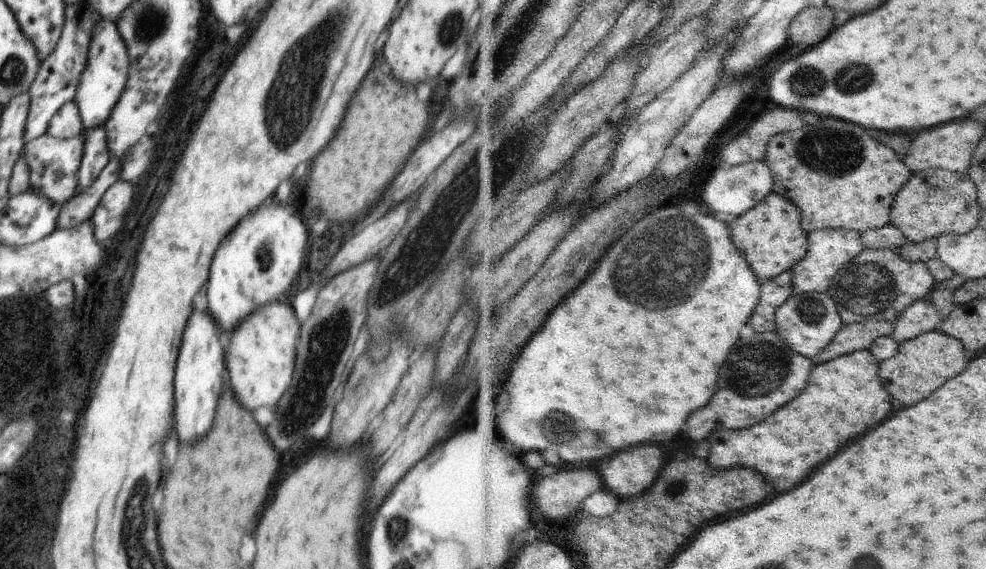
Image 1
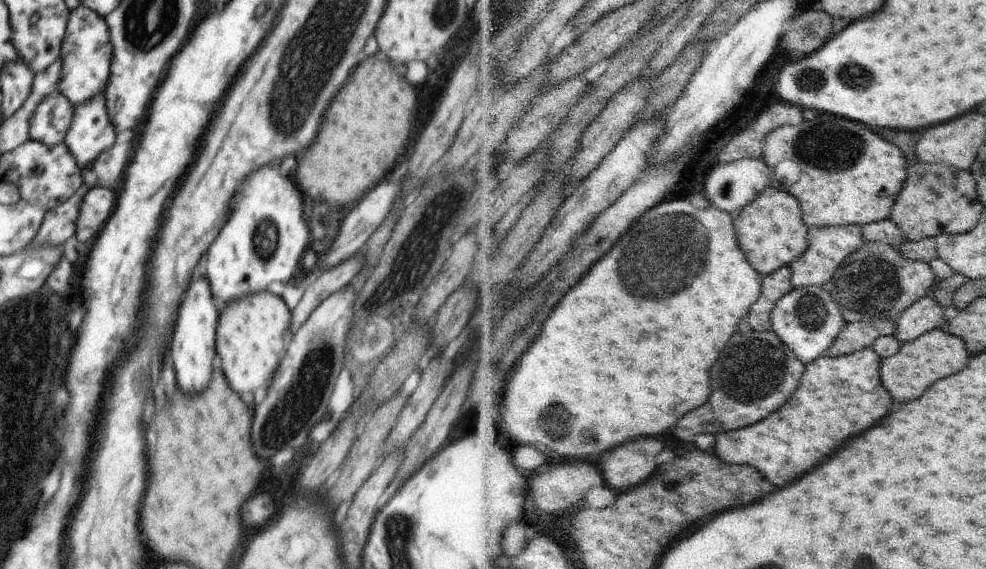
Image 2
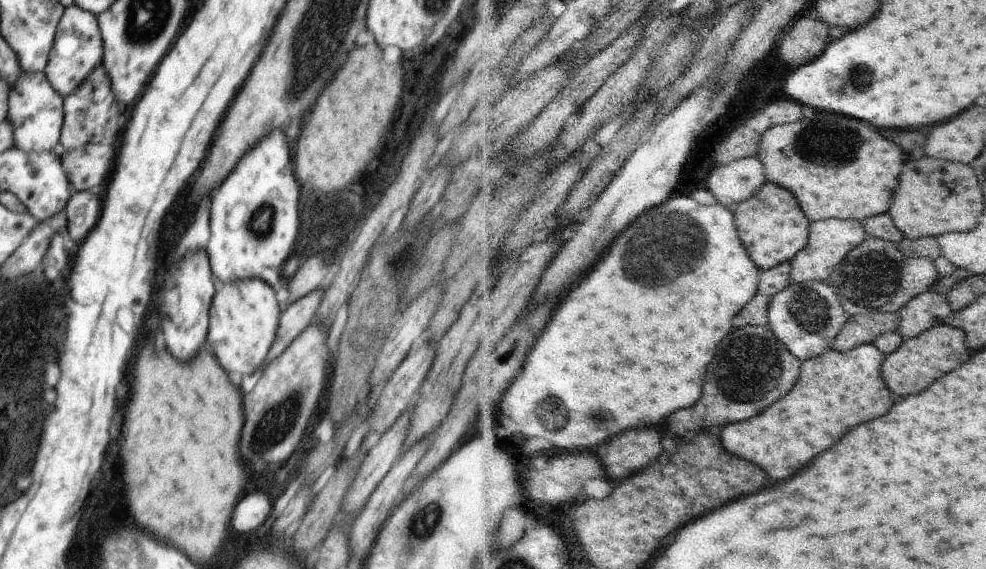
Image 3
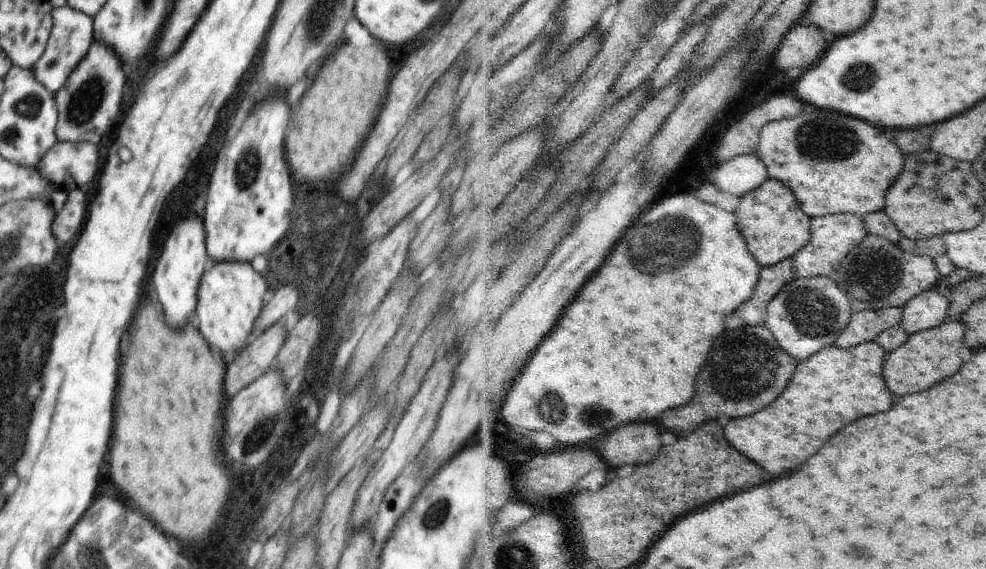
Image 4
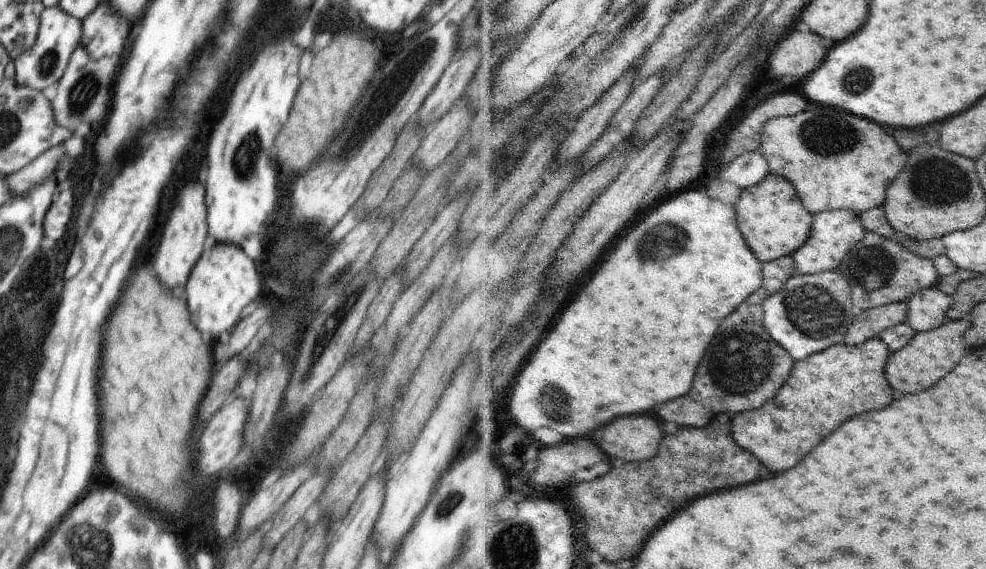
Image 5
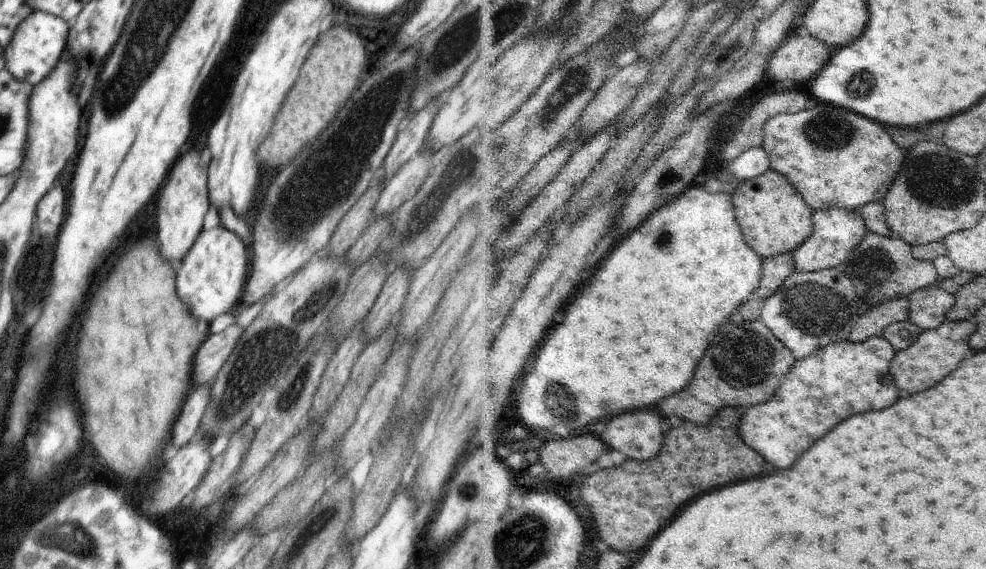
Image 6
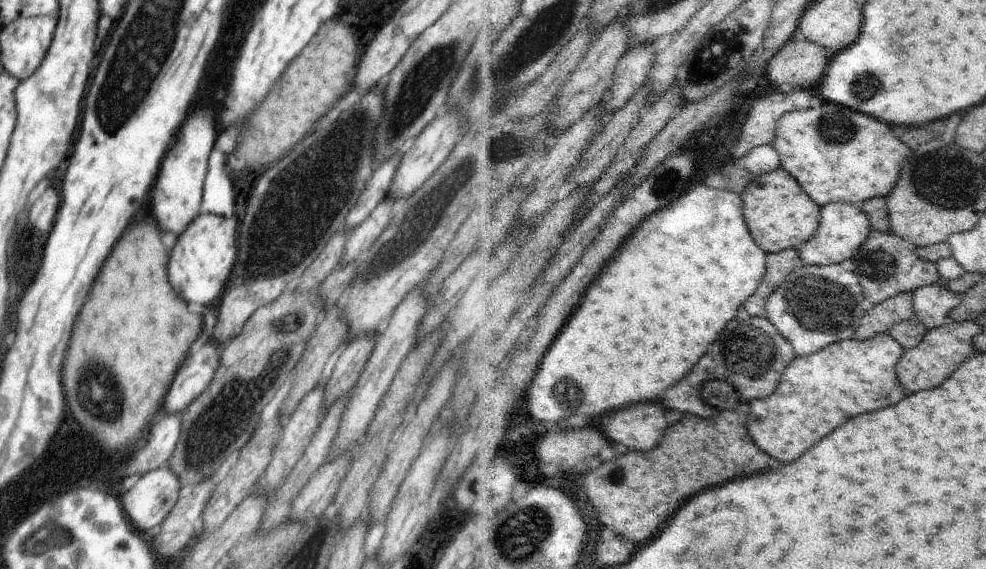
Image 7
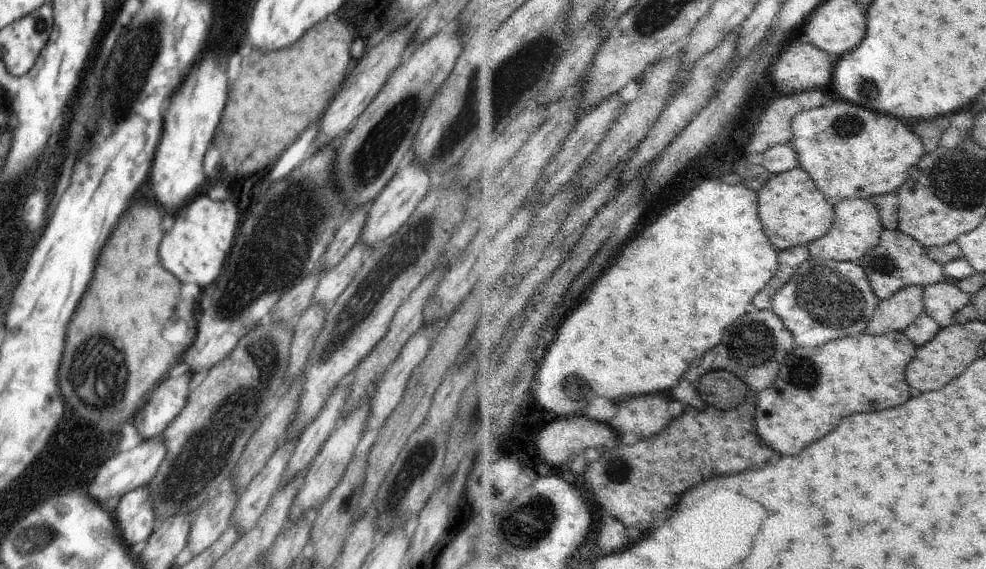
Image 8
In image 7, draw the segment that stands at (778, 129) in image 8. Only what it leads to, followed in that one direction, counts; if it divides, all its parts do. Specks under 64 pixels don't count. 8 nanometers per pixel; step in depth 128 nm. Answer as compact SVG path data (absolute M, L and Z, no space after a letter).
M802 89L794 94L774 94L764 98L750 114L750 120L744 128L744 136L734 150L734 158L739 162L752 154L756 148L772 145L778 136L778 124L788 113L807 111L816 105L812 92Z

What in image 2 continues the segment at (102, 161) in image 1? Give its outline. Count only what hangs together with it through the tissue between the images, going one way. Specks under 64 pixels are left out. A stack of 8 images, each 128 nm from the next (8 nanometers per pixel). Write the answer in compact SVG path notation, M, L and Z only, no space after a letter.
M100 92L84 104L73 107L72 124L63 143L74 155L80 170L90 166L94 158L114 144L116 134L108 118L104 93Z

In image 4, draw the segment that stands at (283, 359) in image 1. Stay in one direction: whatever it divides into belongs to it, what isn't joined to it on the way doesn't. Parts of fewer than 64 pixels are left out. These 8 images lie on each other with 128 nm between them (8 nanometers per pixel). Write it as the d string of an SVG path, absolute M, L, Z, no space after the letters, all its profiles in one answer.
M210 260L200 278L194 316L200 320L200 332L220 358L228 353L238 354L246 348L268 289L265 276L256 272L250 262Z

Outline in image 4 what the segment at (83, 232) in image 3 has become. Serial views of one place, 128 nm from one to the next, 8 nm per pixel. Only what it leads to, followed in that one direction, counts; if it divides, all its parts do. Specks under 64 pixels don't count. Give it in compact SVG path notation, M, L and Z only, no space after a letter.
M80 190L70 192L64 208L54 218L54 224L52 224L54 236L60 246L68 244L82 230L84 220L86 220L86 212L88 212L88 204L86 204L84 192L80 192Z

